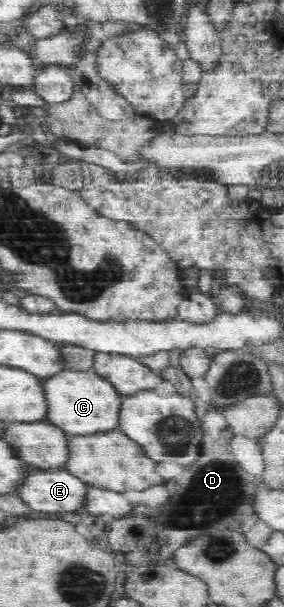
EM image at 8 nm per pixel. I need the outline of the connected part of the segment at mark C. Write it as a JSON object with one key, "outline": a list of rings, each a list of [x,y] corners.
{"outline":[[[93,367],[88,370],[66,369],[56,376],[44,379],[49,399],[47,420],[62,427],[72,437],[94,433],[108,433],[121,424],[121,410],[126,395],[110,379],[99,375]]]}

